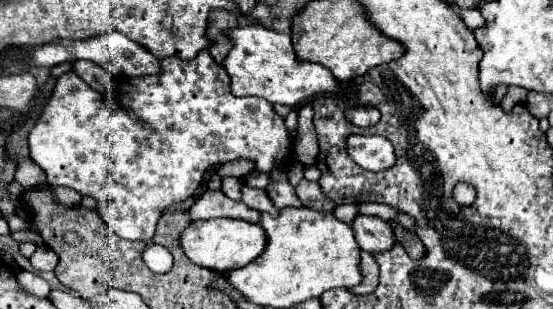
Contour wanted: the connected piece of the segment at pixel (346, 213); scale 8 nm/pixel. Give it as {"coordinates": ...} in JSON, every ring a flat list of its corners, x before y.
{"coordinates":[[338,205,334,209,334,215,338,219,344,219,346,223,352,223,352,219,358,215,358,205]]}

